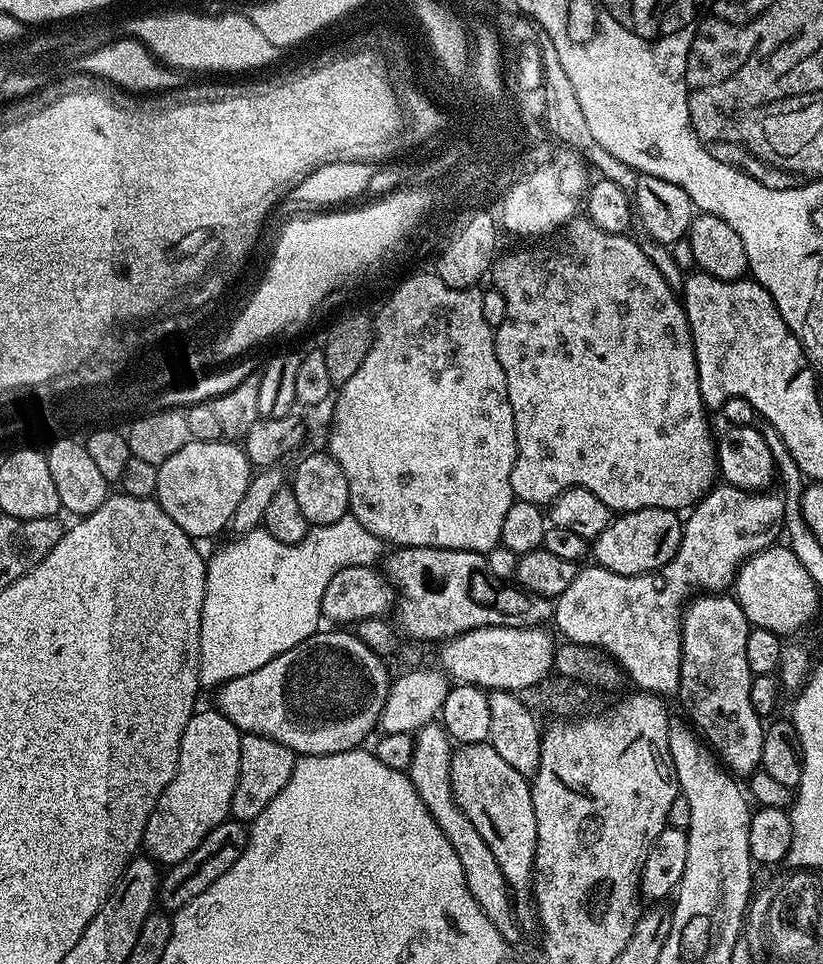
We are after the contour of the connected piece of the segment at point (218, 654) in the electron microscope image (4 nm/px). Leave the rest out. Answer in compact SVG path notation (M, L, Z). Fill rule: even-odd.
M349 514L338 518L338 522L333 524L321 524L313 527L308 533L308 537L301 544L287 544L286 542L278 542L278 538L274 538L267 530L255 530L247 532L244 535L237 535L232 538L229 544L224 544L211 557L206 560L208 577L206 578L206 594L204 595L204 605L202 606L202 622L200 623L200 662L206 666L206 676L213 680L213 685L219 686L225 680L231 680L234 674L241 672L249 672L250 670L258 670L262 666L266 666L266 662L270 662L274 658L278 658L278 654L282 654L286 650L290 650L298 642L302 642L306 638L310 638L321 627L322 613L322 594L326 594L326 586L330 586L330 578L334 578L334 574L338 574L338 570L348 567L349 564L365 563L369 566L375 565L377 562L376 555L379 554L379 546L381 541L374 534L370 534L357 523L356 517Z

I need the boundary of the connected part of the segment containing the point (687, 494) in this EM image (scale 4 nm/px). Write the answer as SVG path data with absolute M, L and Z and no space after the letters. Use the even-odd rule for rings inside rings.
M587 218L568 221L562 229L562 235L564 237L557 244L544 244L536 249L524 248L521 252L510 253L504 261L499 261L498 287L504 294L506 305L503 308L504 325L495 329L496 353L508 379L508 397L514 410L518 449L516 465L510 474L512 495L518 500L548 506L555 496L567 488L585 488L598 494L598 498L602 498L602 502L606 502L606 506L610 506L616 514L647 508L691 509L713 487L712 479L717 479L718 444L714 436L712 440L712 428L708 425L709 413L700 393L692 331L681 297L672 293L668 285L669 277L659 272L658 266L648 256L645 245L631 240L631 235L607 232Z

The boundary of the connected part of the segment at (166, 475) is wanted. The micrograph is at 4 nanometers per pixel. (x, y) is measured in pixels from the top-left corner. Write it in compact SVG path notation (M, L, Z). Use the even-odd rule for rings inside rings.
M193 439L164 460L158 466L158 470L158 486L154 497L156 502L174 522L177 522L178 526L181 526L182 530L186 531L188 536L195 540L202 540L224 528L227 529L252 477L252 463L248 459L246 450L230 440L206 442Z

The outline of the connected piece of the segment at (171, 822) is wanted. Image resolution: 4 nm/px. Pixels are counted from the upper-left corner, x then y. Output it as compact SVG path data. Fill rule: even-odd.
M219 710L193 712L180 743L176 773L146 822L143 847L164 866L182 862L222 821L229 819L240 773L240 729Z

